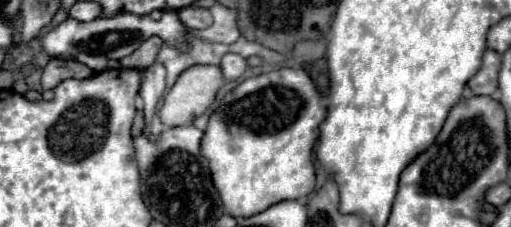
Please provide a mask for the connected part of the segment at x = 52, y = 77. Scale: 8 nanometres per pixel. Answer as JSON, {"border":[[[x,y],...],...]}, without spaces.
{"border":[[[53,57],[45,65],[45,69],[43,69],[41,85],[43,85],[43,89],[55,89],[65,79],[71,79],[71,77],[75,77],[75,79],[87,79],[91,75],[93,75],[93,71],[87,65],[79,63],[79,61]]]}

